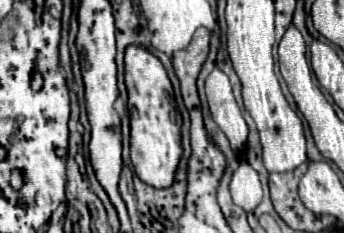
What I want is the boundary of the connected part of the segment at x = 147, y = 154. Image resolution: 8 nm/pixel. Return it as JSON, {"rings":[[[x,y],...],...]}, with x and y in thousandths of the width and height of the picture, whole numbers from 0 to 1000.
{"rings":[[[381,189],[369,215],[363,215],[363,369],[369,369],[369,455],[375,455],[375,524],[381,524],[381,695],[387,695],[387,721],[398,738],[398,755],[445,798],[445,807],[485,807],[503,790],[503,755],[509,755],[509,730],[515,730],[515,704],[520,704],[520,678],[526,678],[526,506],[509,472],[509,446],[503,446],[503,378],[497,378],[497,352],[491,352],[491,326],[468,275],[468,258],[439,232],[433,215],[410,206],[410,197],[392,197]]]}

